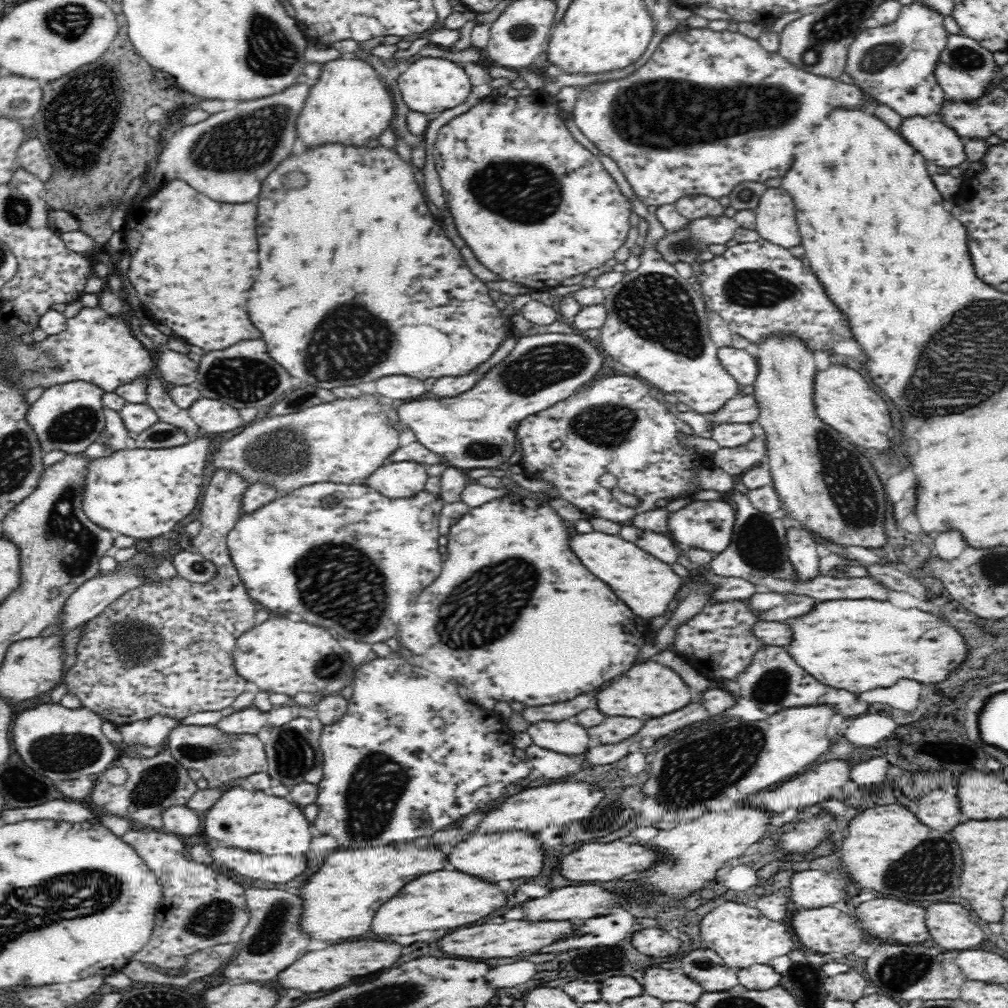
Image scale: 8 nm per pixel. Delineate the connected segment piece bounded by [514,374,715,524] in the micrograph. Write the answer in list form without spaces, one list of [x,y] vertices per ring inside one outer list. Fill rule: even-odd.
[[[618,374],[606,375],[580,386],[574,394],[564,398],[554,407],[520,420],[514,428],[514,435],[521,450],[518,464],[523,469],[523,474],[532,480],[549,483],[551,488],[557,491],[558,498],[577,506],[588,516],[621,524],[626,524],[636,514],[656,509],[656,502],[660,498],[680,496],[682,492],[690,490],[694,482],[694,472],[700,466],[712,468],[715,463],[702,461],[696,451],[688,451],[678,443],[678,432],[692,434],[692,427],[682,422],[680,417],[676,418],[674,414],[670,414],[666,406],[662,406],[656,398],[644,396],[642,382],[644,381]],[[606,472],[617,478],[613,488],[606,488],[598,481]],[[617,487],[628,494],[638,496],[640,505],[630,508],[620,504],[612,495],[612,490]]]

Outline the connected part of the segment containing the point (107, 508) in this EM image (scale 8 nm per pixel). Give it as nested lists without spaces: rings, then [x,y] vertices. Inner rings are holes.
[[[203,432],[182,446],[122,449],[90,460],[84,468],[84,515],[104,530],[132,538],[156,538],[172,532],[198,506],[208,448],[216,438],[220,435]]]

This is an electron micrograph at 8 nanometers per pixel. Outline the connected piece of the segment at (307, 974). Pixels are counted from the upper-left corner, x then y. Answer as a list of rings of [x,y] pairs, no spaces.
[[[359,940],[336,942],[321,950],[308,951],[300,956],[294,964],[286,967],[278,976],[278,984],[282,988],[296,988],[302,992],[322,992],[332,990],[346,984],[352,978],[372,974],[376,970],[388,968],[402,956],[402,946],[396,942],[380,942],[380,940]]]

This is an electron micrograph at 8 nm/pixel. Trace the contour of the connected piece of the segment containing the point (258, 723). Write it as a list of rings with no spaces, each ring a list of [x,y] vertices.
[[[254,706],[240,709],[234,713],[223,716],[215,727],[226,734],[255,734],[266,726],[269,713],[262,712]]]

